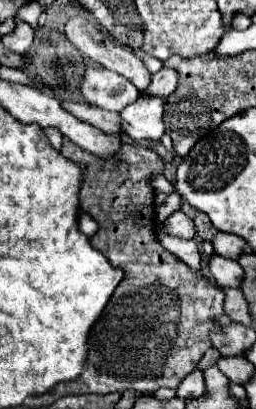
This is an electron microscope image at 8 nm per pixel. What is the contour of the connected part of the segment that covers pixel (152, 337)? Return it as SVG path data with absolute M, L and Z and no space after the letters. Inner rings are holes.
M63 139L61 155L83 169L81 211L99 223L99 233L91 237L91 245L125 271L125 279L115 289L89 335L89 363L99 375L81 375L65 383L63 393L121 393L127 389L155 393L161 387L177 389L183 377L197 369L205 351L213 347L209 335L221 331L215 317L225 315L225 293L221 287L209 283L201 271L185 267L157 239L151 179L163 173L165 161L151 149L133 147L123 141L121 163L103 159L101 167L97 155L87 155L71 139Z

